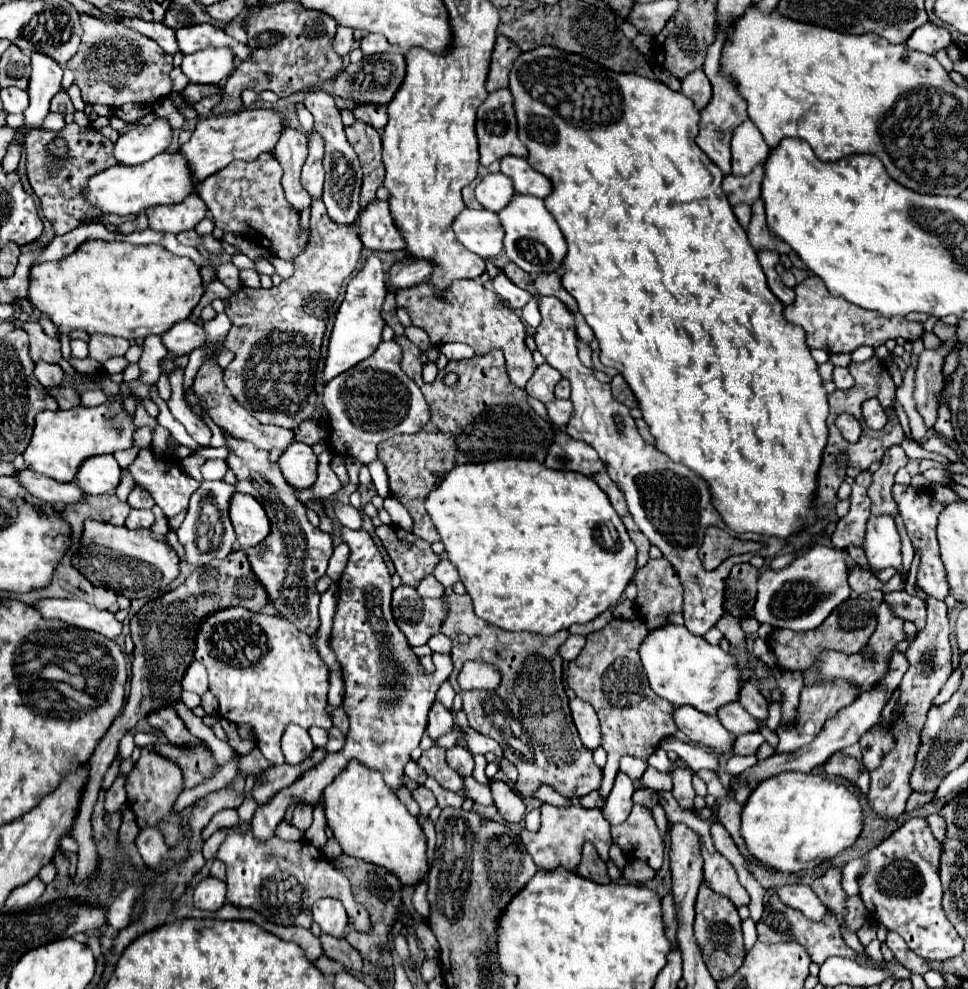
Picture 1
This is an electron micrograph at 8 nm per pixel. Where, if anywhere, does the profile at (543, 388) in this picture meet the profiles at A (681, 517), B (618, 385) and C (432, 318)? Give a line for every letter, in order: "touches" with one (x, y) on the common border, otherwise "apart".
A: touches (555, 368)
B: apart
C: touches (530, 377)

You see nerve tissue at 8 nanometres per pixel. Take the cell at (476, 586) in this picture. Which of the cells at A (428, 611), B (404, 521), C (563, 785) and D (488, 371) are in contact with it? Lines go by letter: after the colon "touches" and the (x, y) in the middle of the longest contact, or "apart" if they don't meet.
A: apart
B: apart
C: touches (503, 628)
D: touches (463, 464)

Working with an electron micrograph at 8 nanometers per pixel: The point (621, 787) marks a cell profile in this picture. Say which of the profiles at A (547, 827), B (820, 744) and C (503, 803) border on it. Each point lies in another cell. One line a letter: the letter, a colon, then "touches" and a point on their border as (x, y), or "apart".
A: touches (604, 817)
B: apart
C: apart

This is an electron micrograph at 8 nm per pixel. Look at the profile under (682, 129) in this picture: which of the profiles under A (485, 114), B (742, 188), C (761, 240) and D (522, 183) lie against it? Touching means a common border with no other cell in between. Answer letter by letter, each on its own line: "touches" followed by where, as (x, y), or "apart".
A: touches (516, 123)
B: touches (724, 193)
C: touches (749, 242)
D: touches (542, 174)

